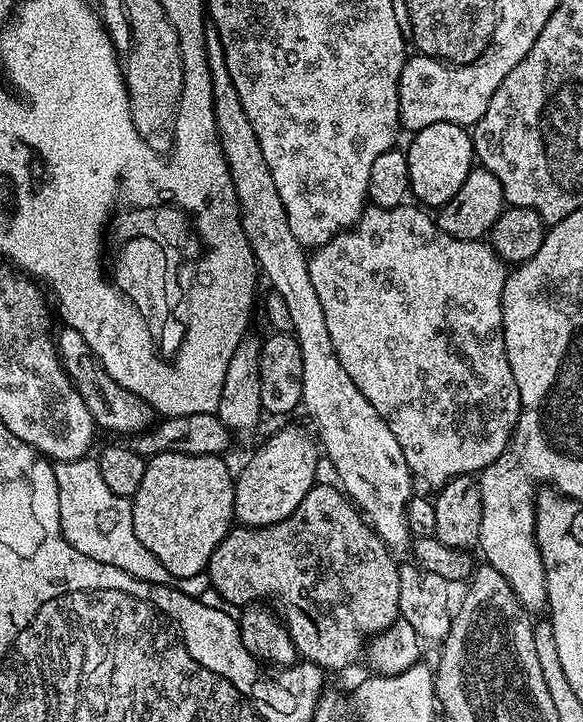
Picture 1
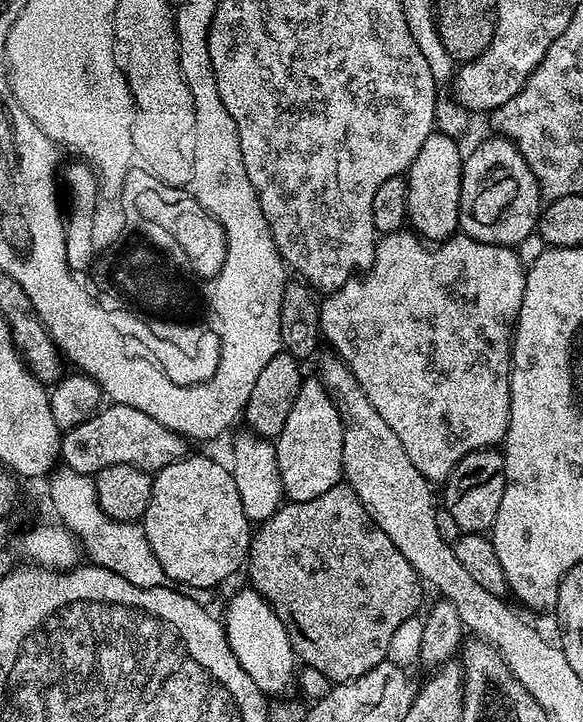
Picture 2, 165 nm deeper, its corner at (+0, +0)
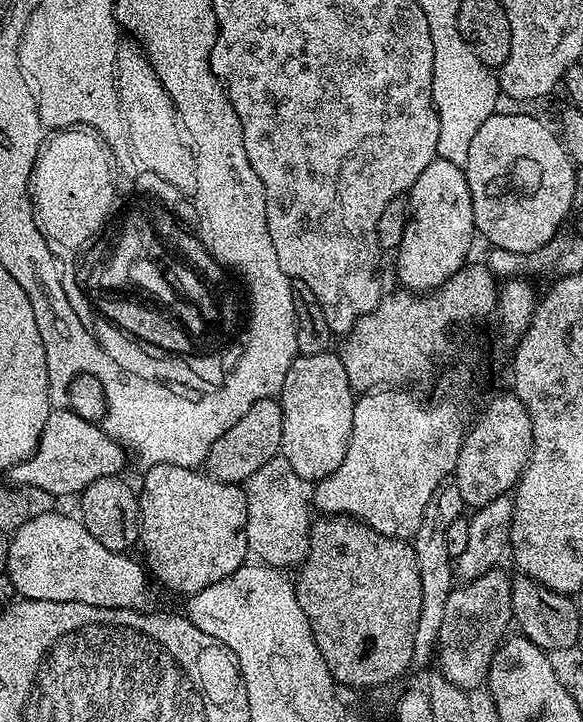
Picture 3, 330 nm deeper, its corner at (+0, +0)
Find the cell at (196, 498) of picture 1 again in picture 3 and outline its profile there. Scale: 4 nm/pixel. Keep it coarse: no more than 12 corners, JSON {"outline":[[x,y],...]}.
{"outline":[[153,464],[138,484],[151,575],[191,594],[249,559],[246,494]]}

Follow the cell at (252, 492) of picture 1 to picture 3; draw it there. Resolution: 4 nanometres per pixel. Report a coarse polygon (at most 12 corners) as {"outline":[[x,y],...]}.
{"outline":[[297,355],[280,450],[309,482],[346,458],[357,401],[339,355]]}

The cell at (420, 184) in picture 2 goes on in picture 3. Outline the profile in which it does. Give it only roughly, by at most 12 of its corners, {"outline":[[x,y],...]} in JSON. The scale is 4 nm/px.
{"outline":[[434,159],[407,193],[399,287],[426,294],[477,235],[461,165]]}

